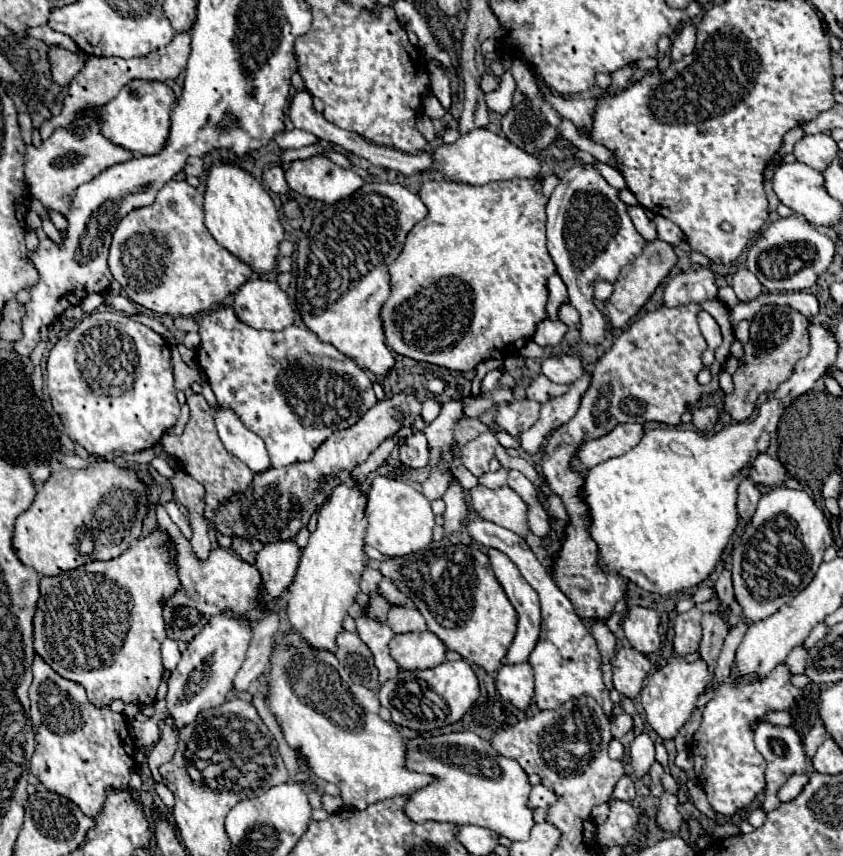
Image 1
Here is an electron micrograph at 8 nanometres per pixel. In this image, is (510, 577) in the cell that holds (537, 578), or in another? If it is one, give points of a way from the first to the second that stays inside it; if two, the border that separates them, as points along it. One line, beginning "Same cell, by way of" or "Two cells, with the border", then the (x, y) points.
Two cells, with the border (503, 553), (517, 566), (521, 575), (527, 580), (527, 583), (535, 589), (540, 601), (540, 635), (535, 648), (531, 651), (528, 658)

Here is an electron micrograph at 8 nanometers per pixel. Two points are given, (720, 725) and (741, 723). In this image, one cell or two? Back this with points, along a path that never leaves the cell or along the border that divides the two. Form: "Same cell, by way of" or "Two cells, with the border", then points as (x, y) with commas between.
Same cell, by way of (730, 723)

